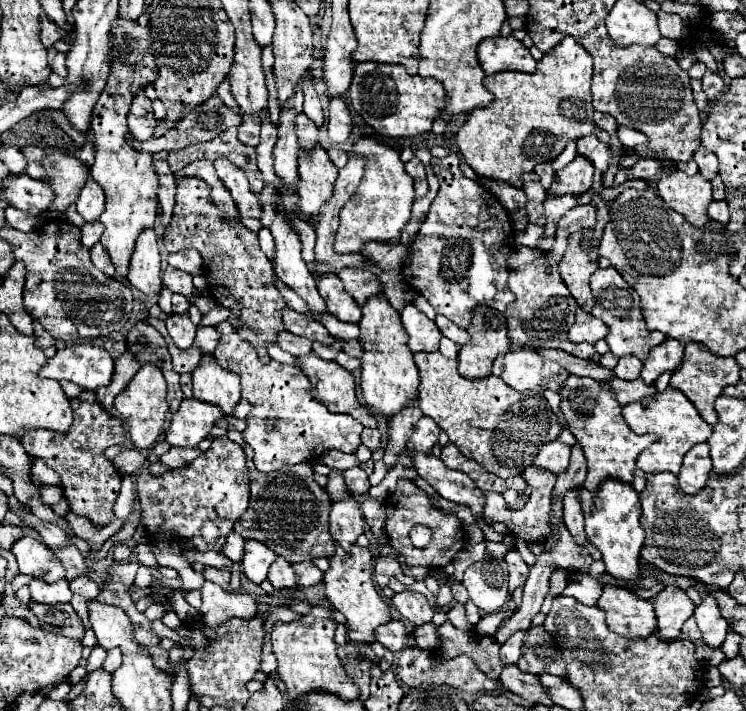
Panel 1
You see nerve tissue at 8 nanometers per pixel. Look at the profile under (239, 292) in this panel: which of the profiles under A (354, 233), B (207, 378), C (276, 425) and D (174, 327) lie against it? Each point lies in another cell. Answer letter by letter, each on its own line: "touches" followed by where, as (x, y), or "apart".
A: apart
B: apart
C: touches (248, 341)
D: apart

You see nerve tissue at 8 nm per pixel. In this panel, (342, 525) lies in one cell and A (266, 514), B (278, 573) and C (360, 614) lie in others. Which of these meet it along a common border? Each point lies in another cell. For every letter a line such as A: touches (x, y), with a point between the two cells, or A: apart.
A: touches (329, 525)
B: apart
C: touches (344, 548)

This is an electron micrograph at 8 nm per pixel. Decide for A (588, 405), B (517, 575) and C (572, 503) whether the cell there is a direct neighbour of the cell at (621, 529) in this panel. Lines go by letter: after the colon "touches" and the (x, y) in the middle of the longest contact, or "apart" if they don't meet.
A: touches (604, 482)
B: apart
C: touches (582, 513)

